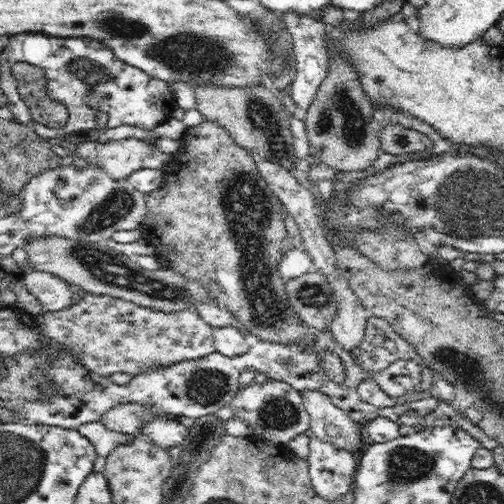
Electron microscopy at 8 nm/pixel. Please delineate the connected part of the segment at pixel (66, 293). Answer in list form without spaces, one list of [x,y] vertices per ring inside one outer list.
[[[29,270],[21,280],[25,288],[34,296],[44,312],[64,310],[71,306],[74,292],[71,286],[59,276],[48,272]]]

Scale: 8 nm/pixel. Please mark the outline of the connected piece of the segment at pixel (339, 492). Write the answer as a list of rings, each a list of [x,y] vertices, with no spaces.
[[[312,435],[306,460],[312,485],[326,502],[336,502],[343,494],[353,490],[357,467],[349,450],[336,448]]]

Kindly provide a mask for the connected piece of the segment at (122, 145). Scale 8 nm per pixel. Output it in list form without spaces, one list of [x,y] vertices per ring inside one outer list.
[[[136,136],[126,139],[118,139],[116,141],[108,141],[106,143],[98,143],[98,141],[80,142],[77,144],[77,154],[75,154],[75,152],[72,153],[72,150],[62,147],[60,144],[53,144],[52,150],[61,157],[70,154],[78,155],[84,158],[89,164],[97,164],[112,178],[115,178],[118,181],[127,179],[132,172],[136,172],[136,170],[142,168],[164,170],[167,167],[166,158],[159,154],[156,145],[142,138],[137,138]]]

